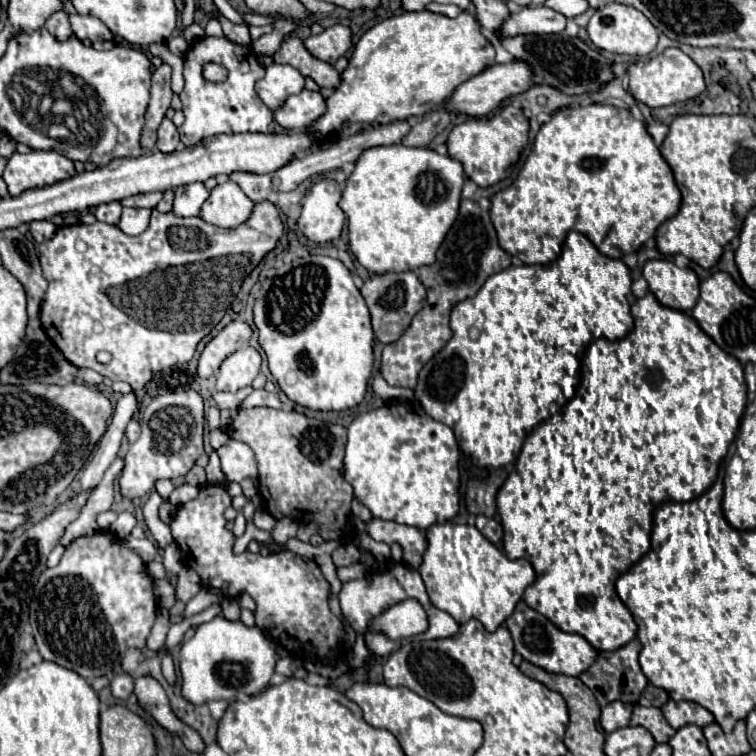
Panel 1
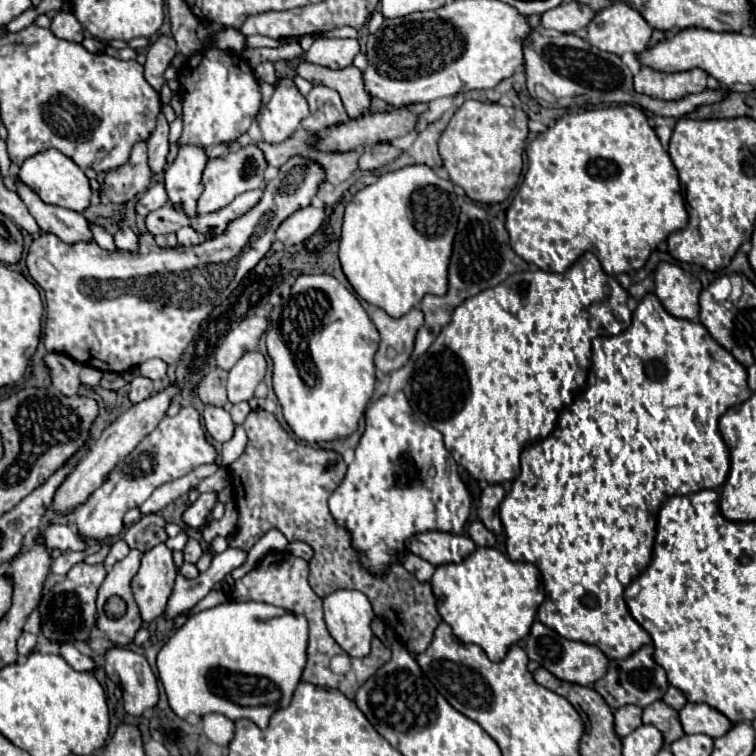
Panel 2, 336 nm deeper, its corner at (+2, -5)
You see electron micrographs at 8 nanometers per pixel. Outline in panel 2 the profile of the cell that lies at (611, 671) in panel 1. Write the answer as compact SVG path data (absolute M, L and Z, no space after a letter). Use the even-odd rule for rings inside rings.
M644 645L640 647L636 653L632 653L626 659L620 661L610 661L608 671L602 679L598 679L592 687L604 697L604 701L612 707L618 709L622 705L638 705L638 707L646 707L658 699L662 699L662 695L668 689L668 681L666 681L666 671L654 663L652 659L652 645Z

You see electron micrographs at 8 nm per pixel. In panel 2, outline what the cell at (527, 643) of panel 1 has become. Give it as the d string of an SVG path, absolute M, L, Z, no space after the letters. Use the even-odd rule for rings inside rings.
M538 619L534 621L530 633L524 639L524 651L526 651L528 659L540 663L540 667L550 671L554 677L558 677L562 681L578 683L578 685L592 685L606 673L606 667L608 667L606 655L602 655L602 651L596 645L564 639L554 629L542 625Z

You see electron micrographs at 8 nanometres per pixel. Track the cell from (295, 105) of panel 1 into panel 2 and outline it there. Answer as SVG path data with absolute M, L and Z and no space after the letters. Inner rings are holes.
M324 85L312 87L312 91L306 95L310 105L310 115L302 121L302 127L310 133L320 133L330 125L342 123L348 119L340 95Z

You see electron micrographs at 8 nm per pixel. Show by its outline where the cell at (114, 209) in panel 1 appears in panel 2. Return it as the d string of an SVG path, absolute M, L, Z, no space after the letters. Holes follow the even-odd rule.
M122 225L122 227L118 227L118 231L114 235L114 243L116 243L118 249L130 249L130 251L134 251L138 247L138 235L130 227Z

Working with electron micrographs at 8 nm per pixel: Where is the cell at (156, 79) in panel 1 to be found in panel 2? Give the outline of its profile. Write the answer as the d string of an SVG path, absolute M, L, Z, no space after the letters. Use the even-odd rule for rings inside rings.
M138 141L132 147L130 159L126 165L112 169L106 173L106 181L100 191L102 203L114 203L122 205L136 195L142 195L152 179L152 171L148 167L148 153L146 153L146 141Z

